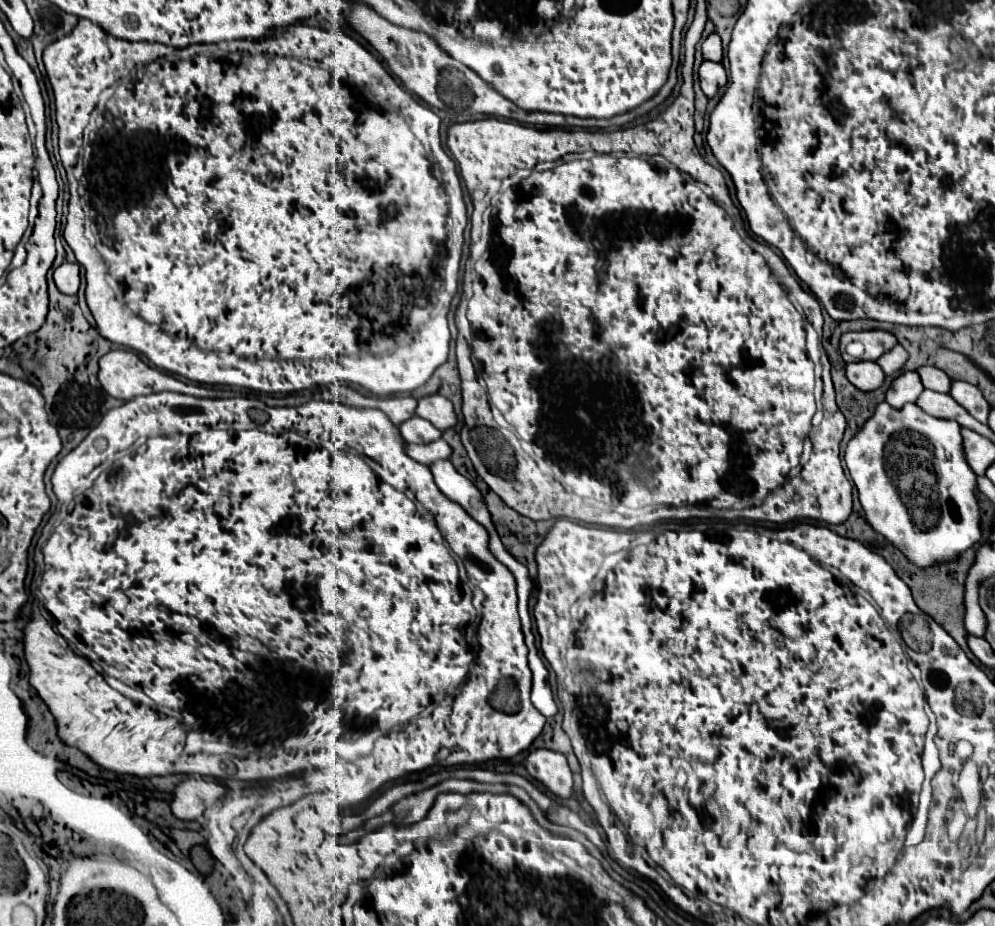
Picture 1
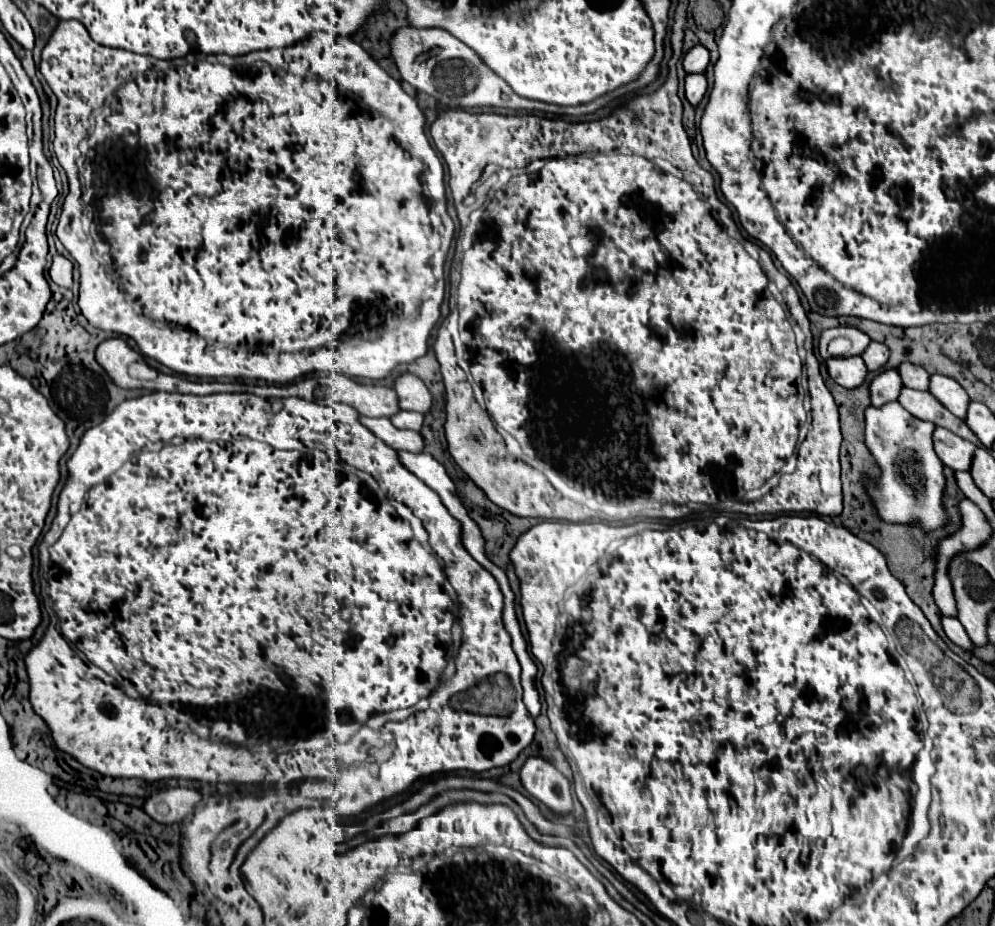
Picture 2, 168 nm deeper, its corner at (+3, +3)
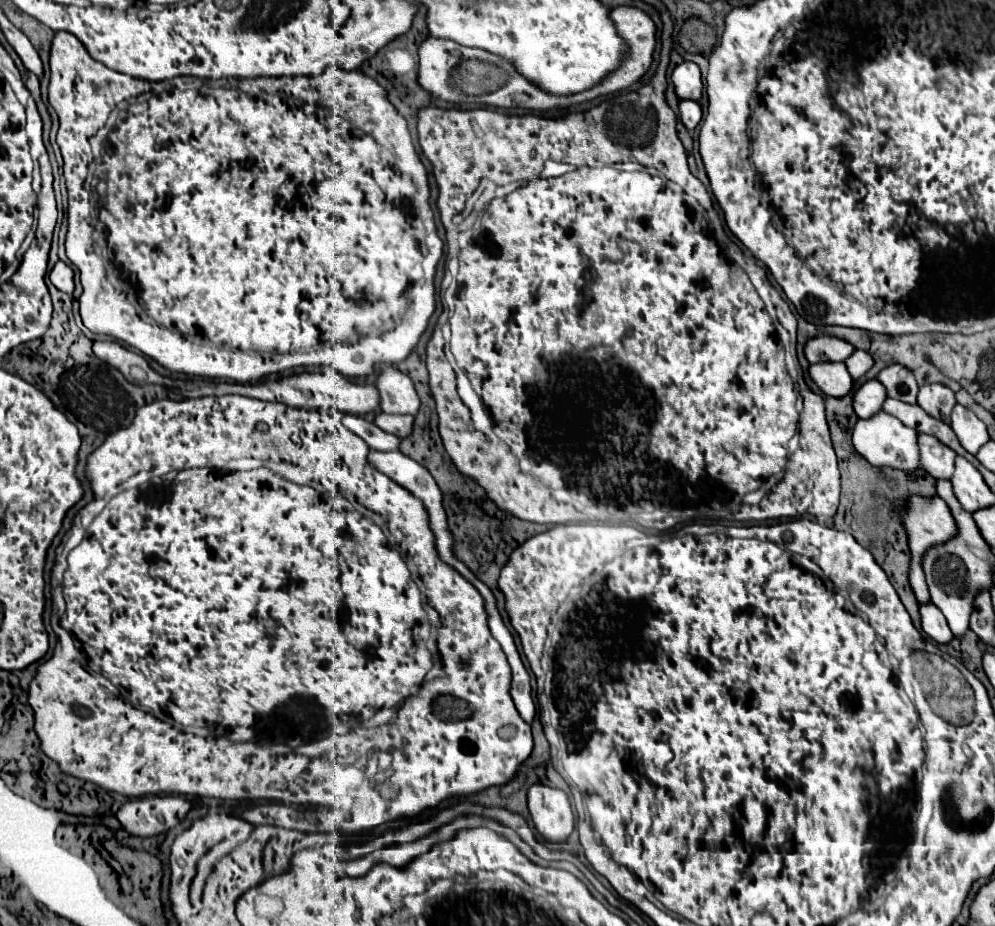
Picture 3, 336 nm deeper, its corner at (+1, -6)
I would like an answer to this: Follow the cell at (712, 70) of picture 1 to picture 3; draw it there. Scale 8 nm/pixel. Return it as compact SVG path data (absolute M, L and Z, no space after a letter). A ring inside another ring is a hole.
M693 100L679 102L679 116L681 116L683 126L689 132L693 132L695 126L701 122L701 106L699 106L699 102L693 102Z

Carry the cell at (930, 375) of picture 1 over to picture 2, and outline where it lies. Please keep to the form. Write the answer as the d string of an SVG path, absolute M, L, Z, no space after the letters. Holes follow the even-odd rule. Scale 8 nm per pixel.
M903 363L899 365L899 375L903 379L903 385L909 389L919 389L919 391L927 391L929 389L929 379L931 375L915 363Z

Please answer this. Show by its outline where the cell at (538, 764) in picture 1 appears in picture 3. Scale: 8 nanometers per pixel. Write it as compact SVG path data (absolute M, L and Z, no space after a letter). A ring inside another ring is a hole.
M533 784L529 788L529 814L535 830L547 842L565 842L575 828L575 816L569 796L561 790Z

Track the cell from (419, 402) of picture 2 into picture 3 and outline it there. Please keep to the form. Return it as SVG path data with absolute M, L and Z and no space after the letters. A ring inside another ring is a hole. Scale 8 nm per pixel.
M383 366L375 386L379 390L379 408L387 414L415 414L419 408L417 392L413 388L413 380L407 374L399 372L393 366Z

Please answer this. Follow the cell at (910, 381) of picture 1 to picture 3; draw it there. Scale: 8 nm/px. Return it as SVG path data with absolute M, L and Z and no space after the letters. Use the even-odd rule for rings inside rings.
M867 380L863 386L859 386L853 392L853 412L859 418L869 418L881 410L881 404L885 398L887 398L885 388L881 388L877 380Z

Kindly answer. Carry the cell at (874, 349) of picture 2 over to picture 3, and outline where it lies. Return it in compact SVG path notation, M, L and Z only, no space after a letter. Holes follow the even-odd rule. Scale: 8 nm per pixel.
M855 350L847 360L845 366L849 370L849 374L857 380L859 376L863 376L871 366L873 366L873 358L865 352L865 350Z

